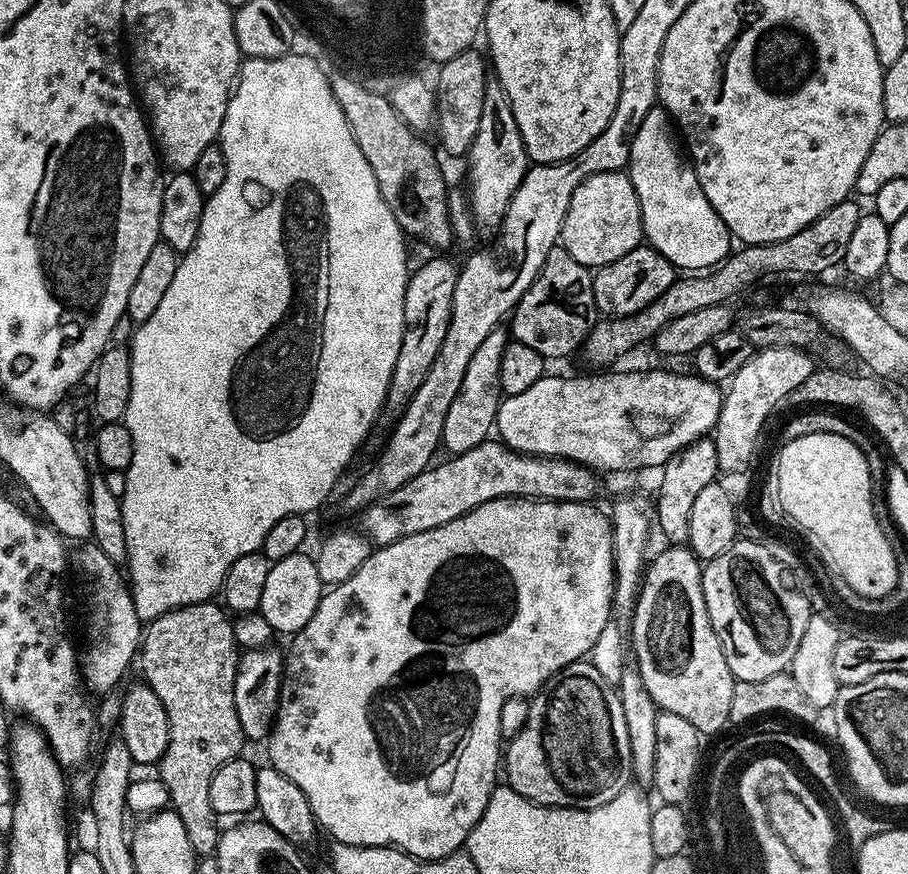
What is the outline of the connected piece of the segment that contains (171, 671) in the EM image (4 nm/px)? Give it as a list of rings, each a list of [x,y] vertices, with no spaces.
[[[187,604],[162,614],[143,629],[138,653],[138,668],[140,664],[143,683],[148,684],[150,690],[157,694],[169,719],[169,745],[158,763],[158,780],[166,786],[171,811],[182,818],[190,846],[194,846],[200,858],[211,857],[215,853],[222,831],[221,825],[216,825],[218,817],[214,806],[210,806],[210,778],[214,778],[214,774],[227,760],[237,759],[241,755],[240,747],[246,744],[238,710],[235,708],[235,676],[238,674],[242,652],[236,646],[233,617],[217,604]]]

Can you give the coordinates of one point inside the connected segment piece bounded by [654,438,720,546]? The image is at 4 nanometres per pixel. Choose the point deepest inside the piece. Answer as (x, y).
(694, 467)

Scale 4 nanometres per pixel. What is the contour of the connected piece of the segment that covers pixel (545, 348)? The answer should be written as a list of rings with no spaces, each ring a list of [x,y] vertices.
[[[564,247],[552,248],[530,290],[522,294],[510,313],[511,339],[530,346],[530,350],[538,350],[545,358],[568,356],[576,347],[579,349],[598,320],[592,278],[593,273],[574,262]]]

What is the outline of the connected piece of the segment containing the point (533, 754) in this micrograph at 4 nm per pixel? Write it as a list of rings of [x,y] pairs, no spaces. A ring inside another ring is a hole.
[[[588,660],[576,661],[570,666],[566,666],[561,672],[555,672],[541,686],[539,692],[531,697],[526,722],[522,726],[522,730],[518,730],[518,734],[507,741],[506,751],[502,756],[502,772],[503,775],[504,772],[508,775],[507,787],[513,788],[518,794],[522,794],[522,798],[532,800],[536,804],[545,804],[551,808],[597,808],[610,802],[610,798],[614,798],[621,790],[629,787],[630,781],[633,779],[630,734],[626,734],[626,714],[622,714],[619,691],[613,685],[608,684],[606,678],[602,678],[602,674],[598,674],[598,670]]]

